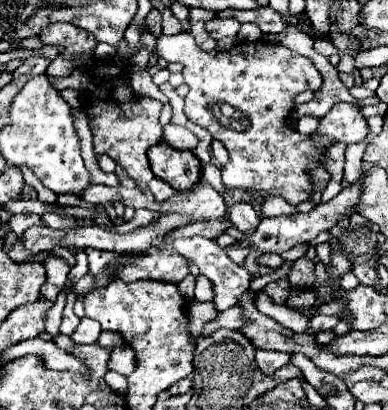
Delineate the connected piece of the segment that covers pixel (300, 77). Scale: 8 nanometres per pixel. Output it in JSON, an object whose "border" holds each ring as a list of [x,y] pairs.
{"border":[[[179,33],[173,37],[161,35],[157,41],[157,51],[167,61],[179,61],[183,65],[183,77],[189,85],[189,93],[185,95],[185,115],[195,125],[205,127],[213,139],[219,139],[227,147],[231,161],[221,167],[225,187],[243,187],[245,191],[253,191],[253,195],[261,195],[263,199],[269,195],[283,197],[291,205],[299,205],[301,201],[309,199],[311,185],[307,169],[315,161],[321,161],[325,149],[315,145],[313,153],[313,141],[301,139],[301,135],[297,135],[291,126],[291,111],[295,109],[295,97],[301,91],[317,91],[323,85],[321,73],[311,59],[293,53],[281,43],[271,43],[265,39],[239,41],[227,51],[201,51],[191,33]]]}

